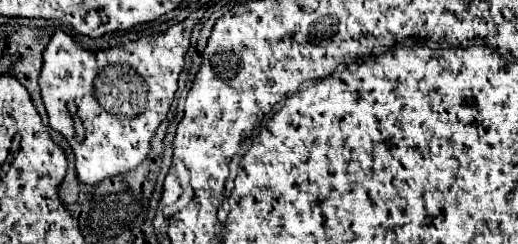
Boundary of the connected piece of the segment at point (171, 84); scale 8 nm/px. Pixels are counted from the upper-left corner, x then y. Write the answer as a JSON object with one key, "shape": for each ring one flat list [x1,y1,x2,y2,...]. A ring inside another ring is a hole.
{"shape":[[176,23,168,31,142,37,138,41,114,45,110,49,92,53,78,47,70,35,56,31,44,51,44,67,40,73,42,101,48,111,50,127,66,137,76,155,78,181,86,185,96,185,114,175,134,169,140,161,146,159,150,151,150,141,158,125,166,119,170,103,178,89,178,77,184,69,184,57,190,47,192,25]]}

